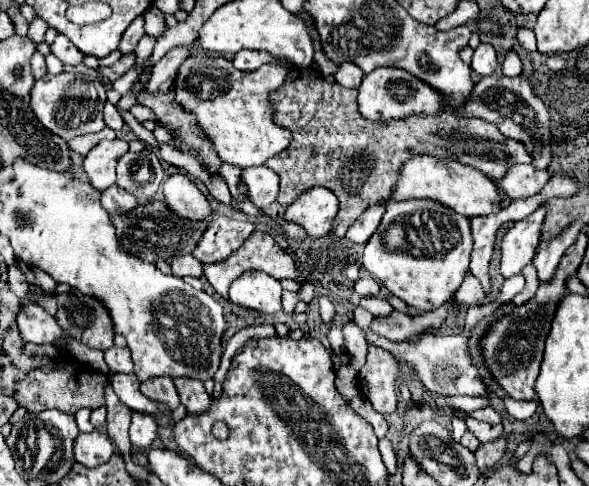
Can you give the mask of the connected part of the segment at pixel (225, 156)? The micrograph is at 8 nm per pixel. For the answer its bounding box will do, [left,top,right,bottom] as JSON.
[174,47,292,167]

